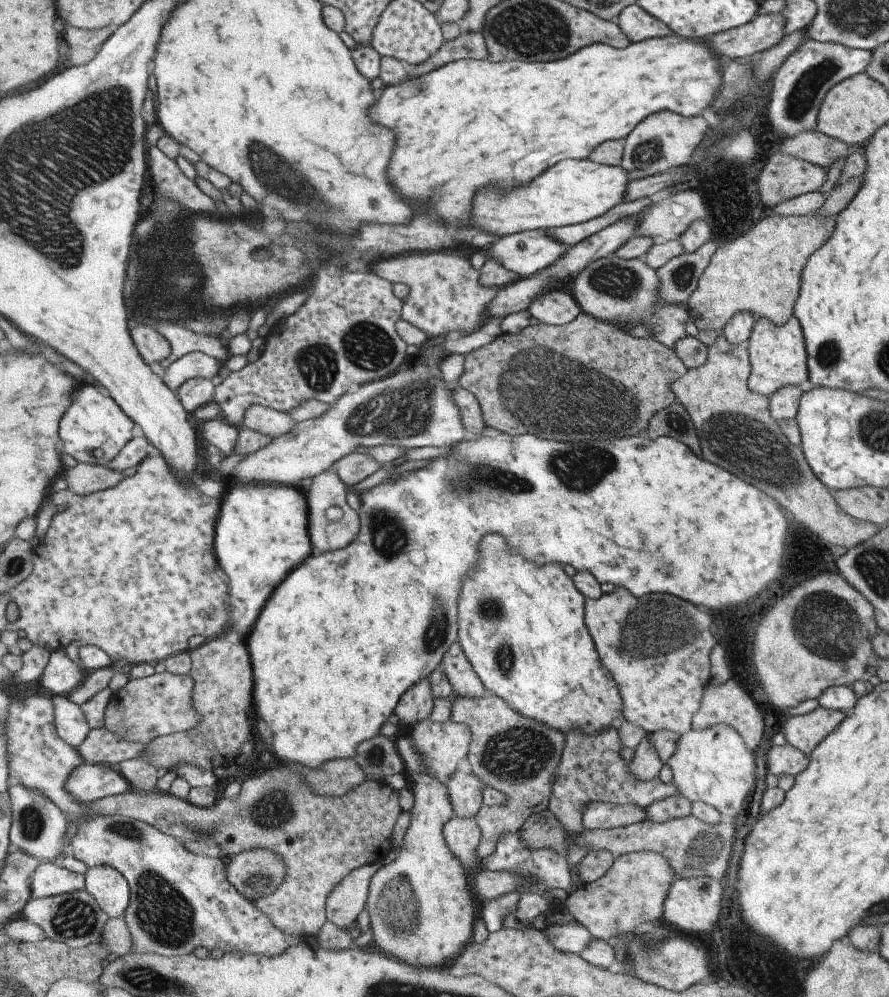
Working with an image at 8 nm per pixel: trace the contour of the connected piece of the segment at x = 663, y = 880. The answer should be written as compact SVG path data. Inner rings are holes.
M637 851L617 857L605 876L571 893L564 905L590 931L592 938L609 942L612 937L631 936L641 924L661 922L675 880L674 868L661 853Z

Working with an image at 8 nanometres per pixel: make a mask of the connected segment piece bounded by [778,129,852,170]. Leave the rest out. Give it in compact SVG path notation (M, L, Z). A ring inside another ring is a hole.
M813 129L786 137L778 147L783 154L807 161L827 170L829 164L841 156L848 156L852 147Z

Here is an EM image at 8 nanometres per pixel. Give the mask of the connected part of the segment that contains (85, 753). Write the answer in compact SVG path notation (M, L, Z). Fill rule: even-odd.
M106 727L93 729L77 749L85 763L118 767L123 761L141 757L147 745L120 739Z

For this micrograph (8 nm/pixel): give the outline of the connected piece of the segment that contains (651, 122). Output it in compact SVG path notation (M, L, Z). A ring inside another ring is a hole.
M670 110L656 112L645 118L645 122L637 124L635 130L629 134L620 165L630 172L632 180L644 179L687 165L695 157L696 148L704 140L708 128L707 122L699 115L686 117Z

